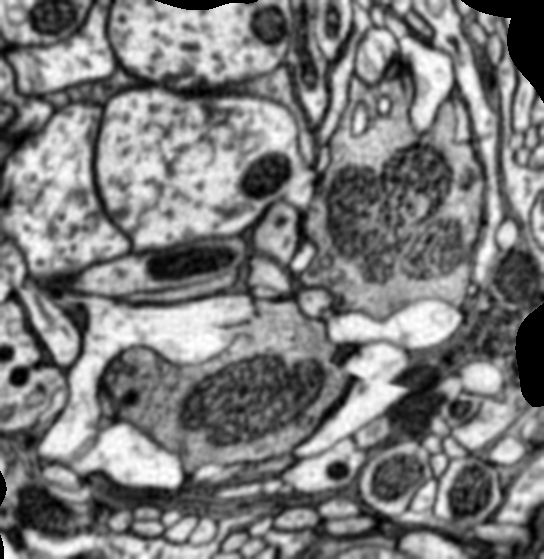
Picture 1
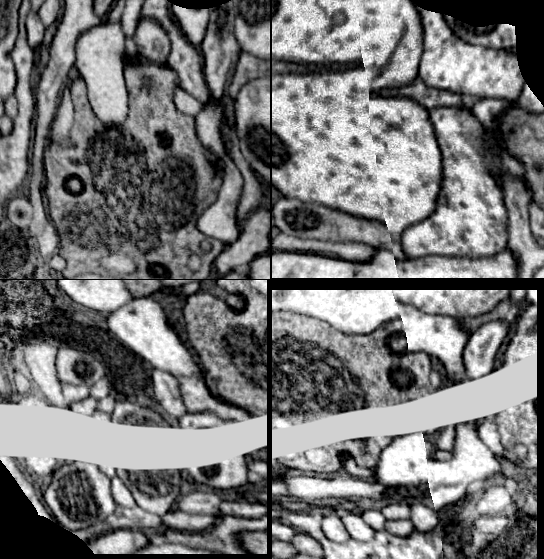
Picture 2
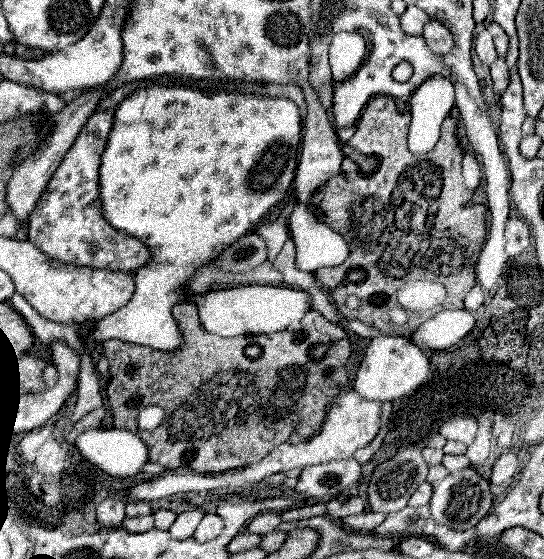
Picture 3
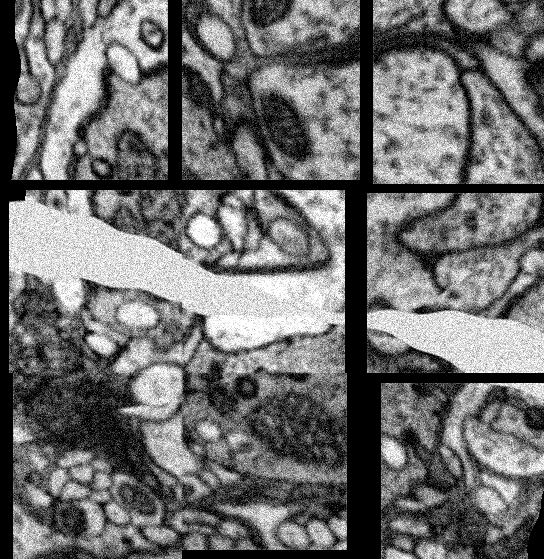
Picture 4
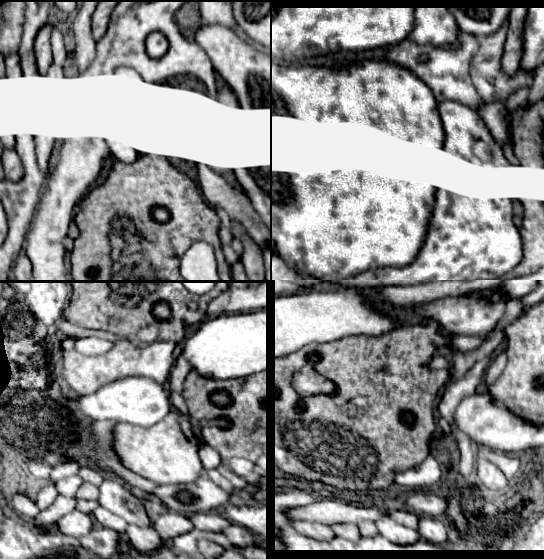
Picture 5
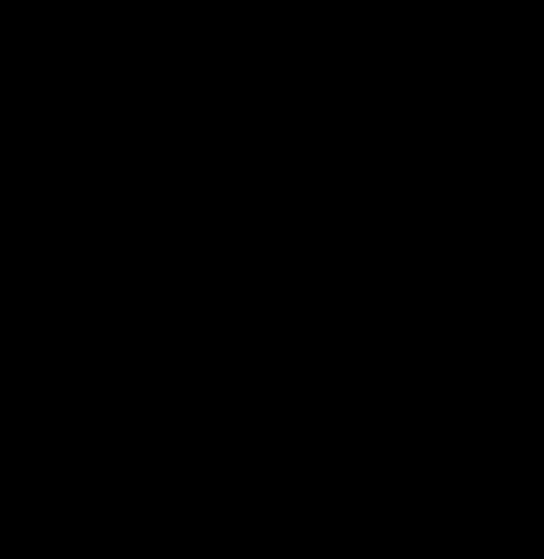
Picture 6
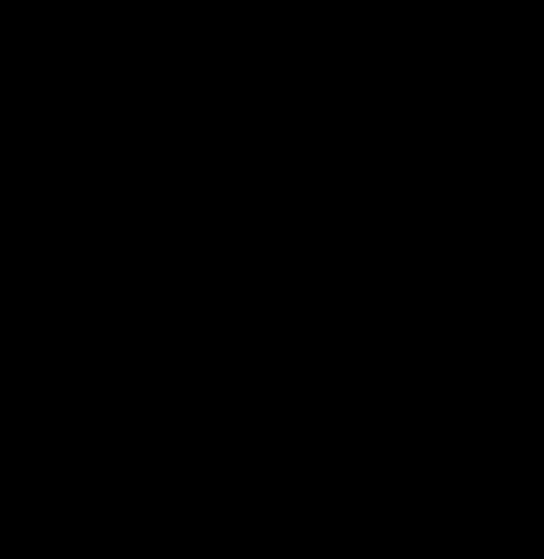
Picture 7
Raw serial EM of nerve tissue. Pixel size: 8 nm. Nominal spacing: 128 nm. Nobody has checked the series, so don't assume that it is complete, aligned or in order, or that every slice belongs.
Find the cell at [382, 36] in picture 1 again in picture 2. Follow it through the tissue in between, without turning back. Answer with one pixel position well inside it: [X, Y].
[152, 42]

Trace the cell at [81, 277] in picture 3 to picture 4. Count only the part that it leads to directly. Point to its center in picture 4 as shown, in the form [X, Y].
[471, 283]

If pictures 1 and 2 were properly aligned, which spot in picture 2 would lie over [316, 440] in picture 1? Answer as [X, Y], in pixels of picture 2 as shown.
[229, 402]

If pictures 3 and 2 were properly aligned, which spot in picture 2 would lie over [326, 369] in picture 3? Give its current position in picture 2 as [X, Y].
[207, 334]

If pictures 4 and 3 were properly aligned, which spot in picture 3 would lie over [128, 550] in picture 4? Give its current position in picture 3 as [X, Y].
[412, 533]

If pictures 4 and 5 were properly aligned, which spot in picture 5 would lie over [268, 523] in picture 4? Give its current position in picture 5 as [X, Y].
[301, 518]

